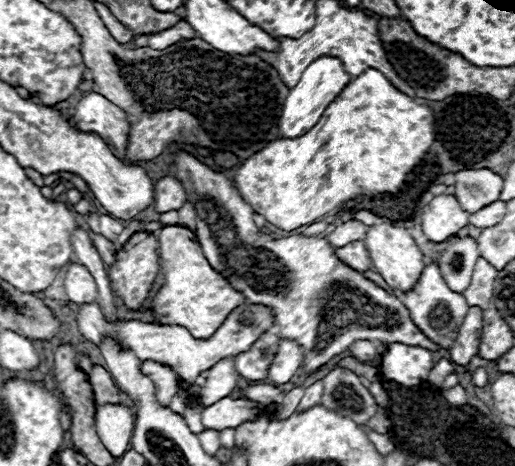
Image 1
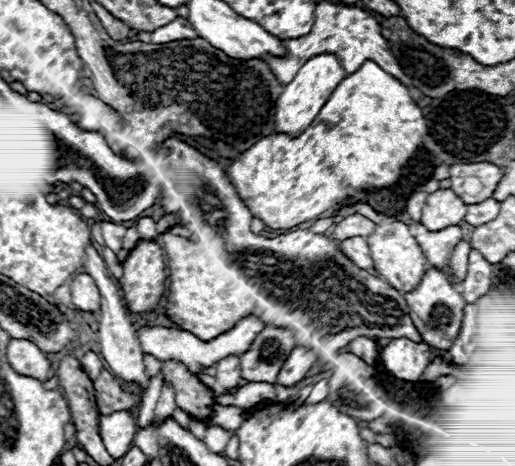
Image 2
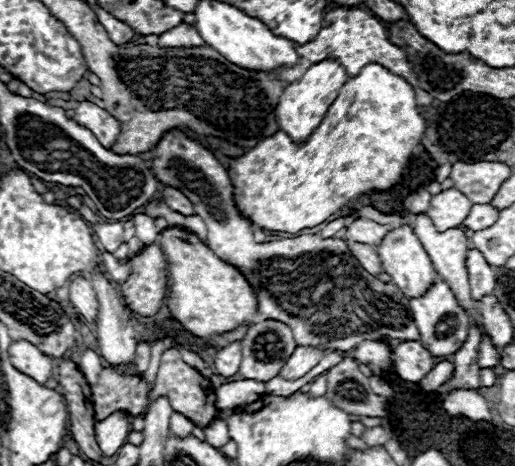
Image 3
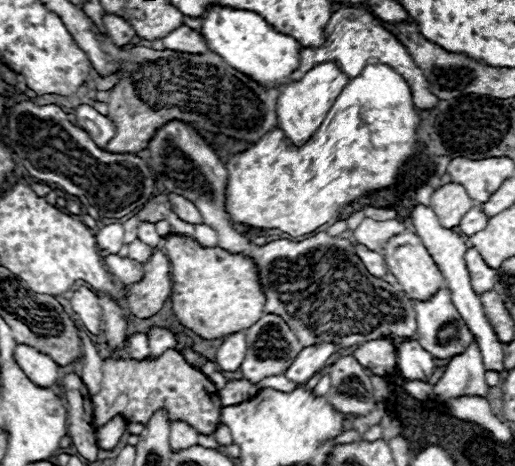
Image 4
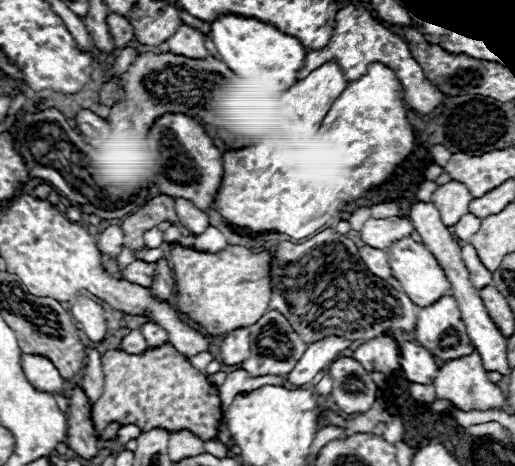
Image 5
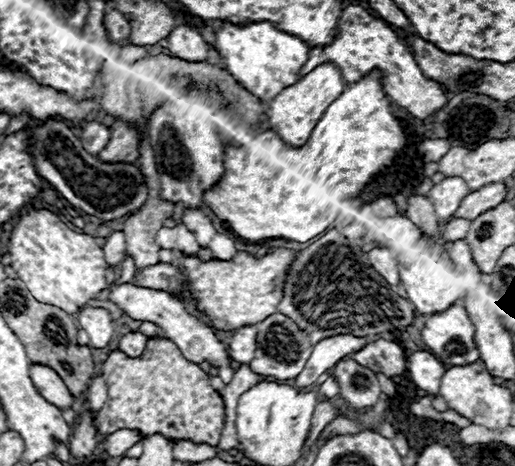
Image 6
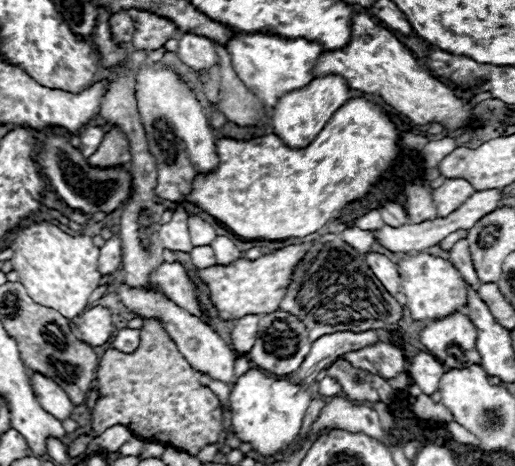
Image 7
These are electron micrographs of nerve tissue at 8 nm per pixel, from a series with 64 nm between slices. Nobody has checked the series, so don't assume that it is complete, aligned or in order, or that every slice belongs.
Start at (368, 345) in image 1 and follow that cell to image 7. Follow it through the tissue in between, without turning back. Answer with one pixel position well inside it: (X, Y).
(389, 362)

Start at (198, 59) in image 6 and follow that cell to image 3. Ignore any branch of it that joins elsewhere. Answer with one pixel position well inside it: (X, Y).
(185, 36)

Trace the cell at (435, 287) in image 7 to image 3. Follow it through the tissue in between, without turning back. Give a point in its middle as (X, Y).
(403, 256)

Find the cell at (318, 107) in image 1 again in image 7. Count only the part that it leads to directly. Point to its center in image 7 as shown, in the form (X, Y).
(301, 116)

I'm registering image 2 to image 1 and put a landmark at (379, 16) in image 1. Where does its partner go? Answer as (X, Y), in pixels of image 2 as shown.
(375, 13)

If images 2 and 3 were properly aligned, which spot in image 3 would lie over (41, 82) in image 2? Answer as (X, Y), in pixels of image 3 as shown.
(36, 80)

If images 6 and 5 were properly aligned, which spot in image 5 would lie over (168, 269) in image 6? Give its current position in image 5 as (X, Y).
(164, 267)

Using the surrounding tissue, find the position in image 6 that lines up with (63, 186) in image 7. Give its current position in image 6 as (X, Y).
(67, 188)

